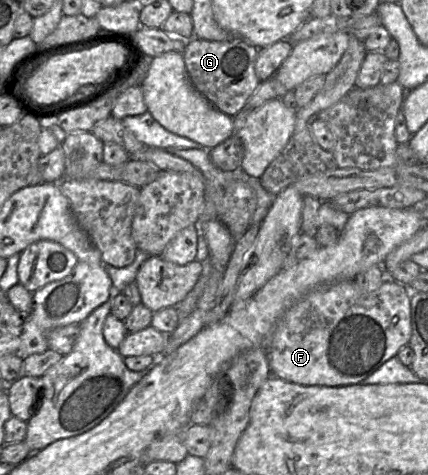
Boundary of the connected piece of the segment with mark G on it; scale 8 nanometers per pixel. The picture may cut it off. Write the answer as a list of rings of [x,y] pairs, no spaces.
[[[191,38],[187,41],[183,58],[191,84],[216,109],[234,117],[260,85],[255,72],[258,48],[243,39],[210,41]]]

